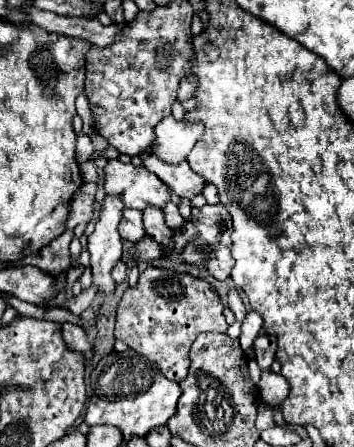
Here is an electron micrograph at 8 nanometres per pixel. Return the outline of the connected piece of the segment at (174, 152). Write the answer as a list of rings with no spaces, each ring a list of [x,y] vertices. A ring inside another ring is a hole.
[[[165,117],[157,127],[155,127],[155,155],[161,157],[167,163],[181,163],[187,159],[189,151],[201,139],[203,127],[201,123],[185,123],[185,119],[175,119],[175,117]]]

